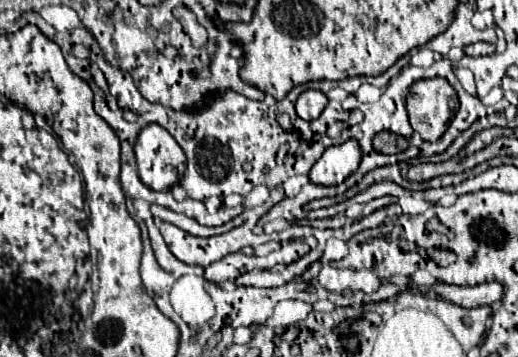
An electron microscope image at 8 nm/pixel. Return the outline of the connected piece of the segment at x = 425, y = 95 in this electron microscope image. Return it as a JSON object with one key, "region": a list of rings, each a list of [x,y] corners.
{"region":[[[441,77],[415,81],[407,93],[407,113],[409,123],[423,141],[437,141],[449,123],[451,109],[449,99],[453,99],[455,89]]]}

